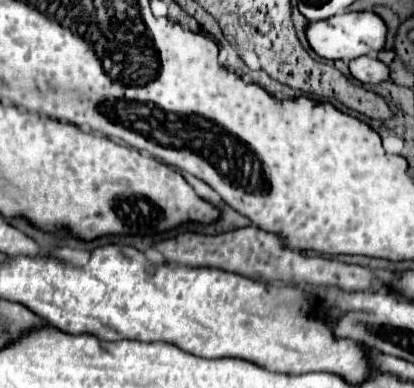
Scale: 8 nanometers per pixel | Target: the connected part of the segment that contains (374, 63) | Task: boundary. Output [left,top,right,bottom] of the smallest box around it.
[350,56,390,84]

